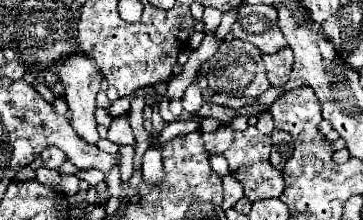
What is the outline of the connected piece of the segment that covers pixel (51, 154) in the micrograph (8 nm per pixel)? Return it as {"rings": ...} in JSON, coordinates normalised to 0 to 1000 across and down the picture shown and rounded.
{"rings":[[[129,668],[129,677],[113,695],[113,714],[118,714],[124,759],[135,759],[135,768],[163,768],[163,759],[185,732],[179,695],[174,695],[168,677],[157,677],[157,668]]]}

